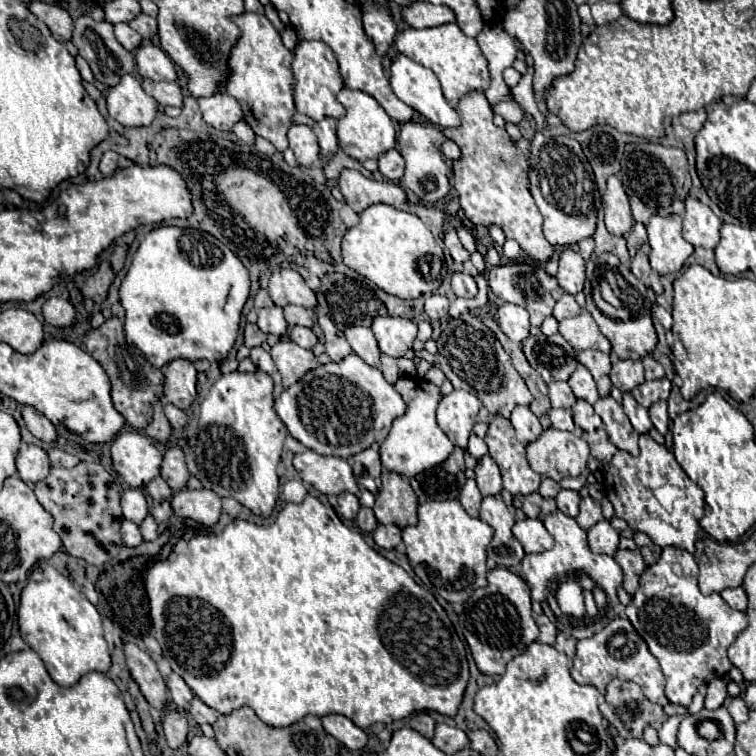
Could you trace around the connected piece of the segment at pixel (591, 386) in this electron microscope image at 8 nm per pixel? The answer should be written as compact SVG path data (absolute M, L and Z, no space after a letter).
M577 364L575 372L571 374L569 386L571 386L571 390L573 390L573 394L575 394L577 398L587 400L589 404L595 404L595 402L599 400L597 388L595 388L595 380L593 380L591 372L589 372L585 366L581 366L581 364Z

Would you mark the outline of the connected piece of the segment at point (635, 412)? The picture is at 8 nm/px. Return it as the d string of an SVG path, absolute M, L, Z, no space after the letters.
M625 394L625 396L623 396L623 408L625 408L625 414L629 416L633 428L635 428L639 434L645 434L645 432L649 432L649 430L653 428L651 418L649 418L649 414L647 414L647 408L639 406L631 394Z

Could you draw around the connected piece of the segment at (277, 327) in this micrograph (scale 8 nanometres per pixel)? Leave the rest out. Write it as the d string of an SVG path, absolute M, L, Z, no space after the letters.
M279 306L261 308L261 310L259 310L257 326L259 326L263 332L267 332L267 334L285 336L285 332L287 332L287 322L285 322L285 318L283 318L283 308L279 308Z

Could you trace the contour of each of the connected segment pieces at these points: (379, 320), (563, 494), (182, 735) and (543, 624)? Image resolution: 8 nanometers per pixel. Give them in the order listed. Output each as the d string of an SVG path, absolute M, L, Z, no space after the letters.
M377 316L373 318L373 334L379 342L383 354L393 358L405 356L405 352L413 346L417 336L417 324L409 318L399 316Z
M561 490L559 494L557 494L557 508L563 512L563 514L567 514L567 516L577 516L579 514L579 492L575 492L575 490Z
M167 712L163 718L163 732L167 738L167 744L171 748L181 748L187 744L189 738L189 722L183 712Z
M545 614L537 616L535 620L537 620L537 626L539 626L539 630L541 630L539 640L545 642L545 644L551 644L551 646L553 646L553 644L555 644L555 636L557 636L557 628L555 628L555 624L553 624Z

